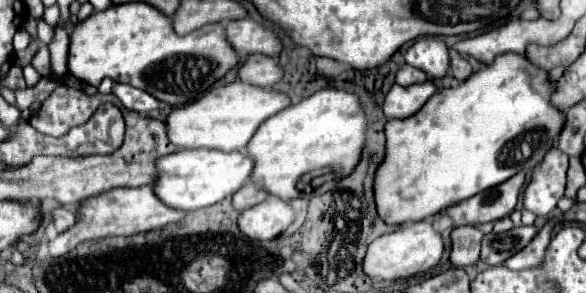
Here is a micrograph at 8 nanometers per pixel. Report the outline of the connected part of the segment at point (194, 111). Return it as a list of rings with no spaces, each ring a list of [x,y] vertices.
[[[231,82],[227,86],[215,88],[197,102],[189,106],[175,108],[167,118],[167,134],[169,140],[179,150],[243,150],[251,136],[257,132],[257,128],[273,114],[285,110],[291,104],[289,96],[275,92],[271,88],[251,86],[249,82]]]

